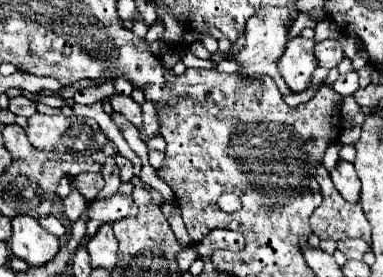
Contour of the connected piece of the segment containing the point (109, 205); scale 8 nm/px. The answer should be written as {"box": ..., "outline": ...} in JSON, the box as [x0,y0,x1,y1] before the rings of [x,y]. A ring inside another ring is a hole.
{"box":[85,194,137,240],"outline":[[[115,194],[111,198],[103,198],[103,200],[95,200],[87,212],[85,212],[85,218],[87,218],[87,232],[85,232],[85,240],[91,240],[93,234],[99,230],[101,224],[109,222],[117,222],[119,218],[125,218],[125,216],[133,216],[137,214],[137,206],[133,202],[131,196],[123,196],[123,194]]]}

